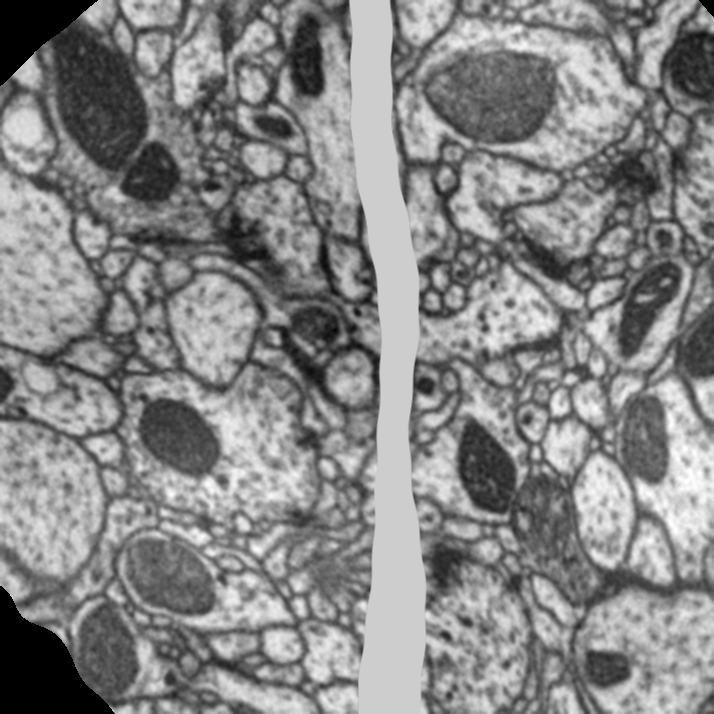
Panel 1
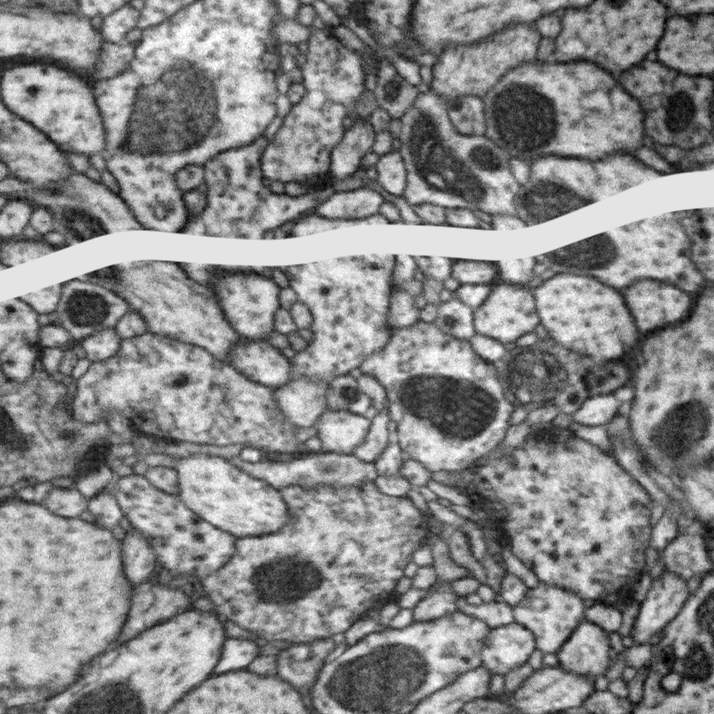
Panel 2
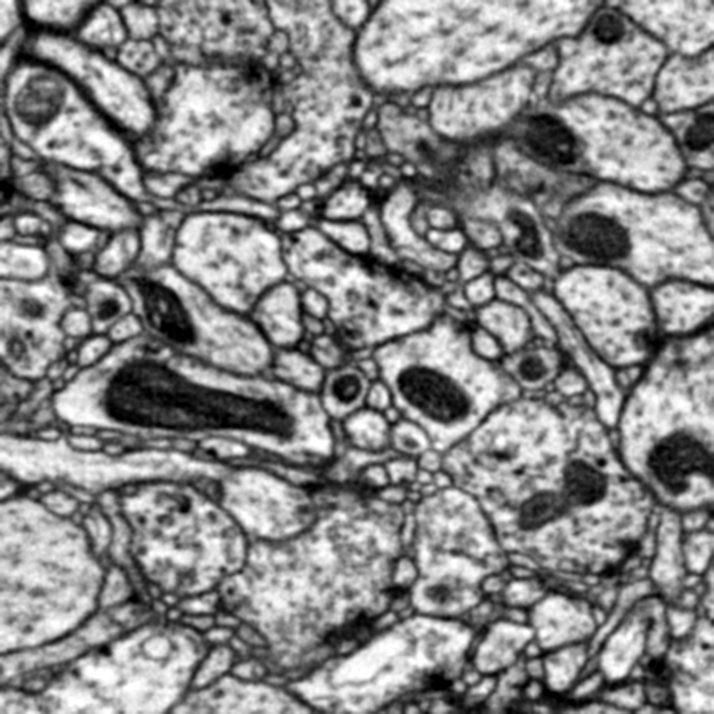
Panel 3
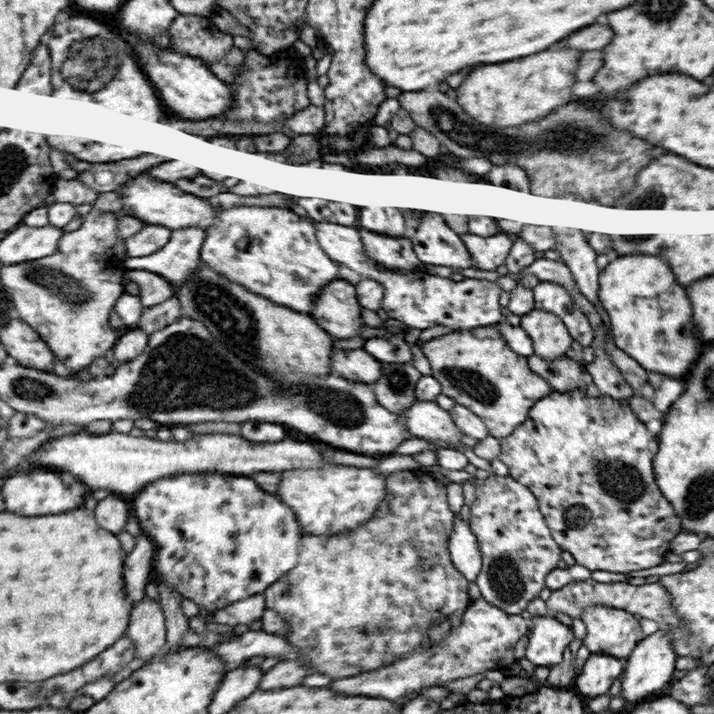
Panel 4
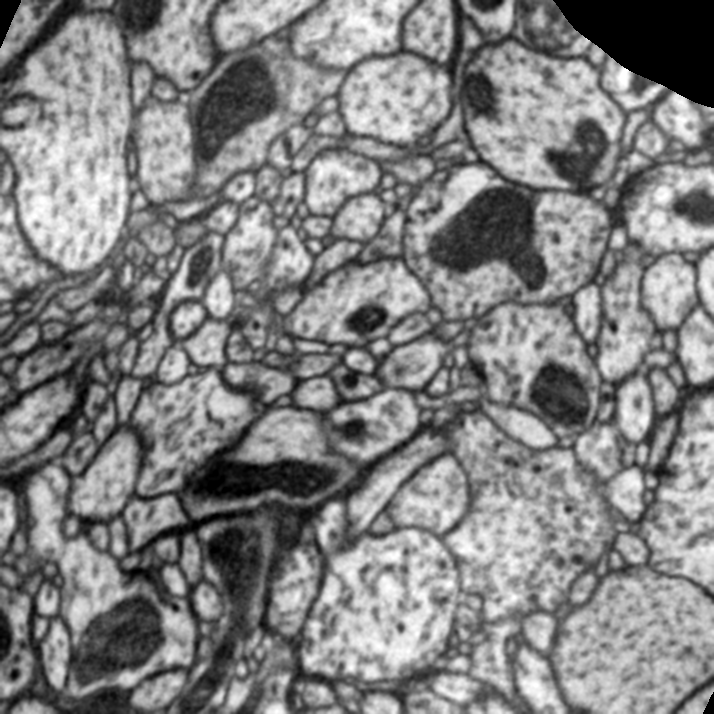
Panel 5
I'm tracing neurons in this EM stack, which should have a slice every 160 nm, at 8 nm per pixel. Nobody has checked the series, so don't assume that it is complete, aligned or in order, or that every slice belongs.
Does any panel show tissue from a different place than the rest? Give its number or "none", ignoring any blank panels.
none

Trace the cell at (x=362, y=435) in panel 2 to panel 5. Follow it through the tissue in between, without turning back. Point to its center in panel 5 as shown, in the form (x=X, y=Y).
(x=410, y=366)

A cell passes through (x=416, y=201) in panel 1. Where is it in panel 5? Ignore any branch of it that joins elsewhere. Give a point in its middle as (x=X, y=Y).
(x=272, y=381)

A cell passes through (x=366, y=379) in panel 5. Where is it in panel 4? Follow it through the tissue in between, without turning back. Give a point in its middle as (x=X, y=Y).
(x=396, y=390)

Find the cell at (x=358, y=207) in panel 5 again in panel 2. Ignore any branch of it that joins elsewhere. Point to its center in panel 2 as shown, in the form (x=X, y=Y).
(x=507, y=313)

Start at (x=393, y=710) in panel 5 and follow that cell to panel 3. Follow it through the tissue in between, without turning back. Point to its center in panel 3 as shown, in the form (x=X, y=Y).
(x=97, y=522)

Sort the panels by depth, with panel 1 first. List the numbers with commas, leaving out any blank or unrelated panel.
1, 2, 3, 4, 5

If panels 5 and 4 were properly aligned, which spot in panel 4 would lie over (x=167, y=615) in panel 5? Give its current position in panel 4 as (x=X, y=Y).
(x=105, y=325)

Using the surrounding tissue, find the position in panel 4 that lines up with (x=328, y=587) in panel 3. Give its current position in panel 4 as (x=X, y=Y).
(x=388, y=573)

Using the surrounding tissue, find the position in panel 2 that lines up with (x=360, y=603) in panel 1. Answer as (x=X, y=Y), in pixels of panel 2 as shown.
(x=517, y=547)

